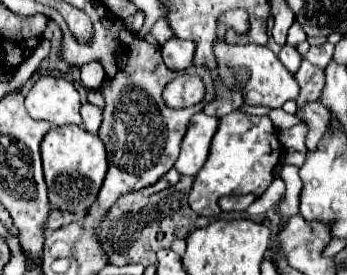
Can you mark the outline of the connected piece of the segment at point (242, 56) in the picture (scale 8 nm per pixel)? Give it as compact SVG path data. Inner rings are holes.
M219 37L219 41L215 43L215 53L219 59L219 77L227 87L231 87L231 71L235 71L239 67L247 67L251 71L249 83L243 89L247 105L263 105L269 109L277 109L277 107L283 107L285 101L297 99L299 85L297 85L295 77L291 73L287 73L287 69L283 69L283 63L269 47L261 47L255 43L231 47L231 45L225 45L225 41Z

